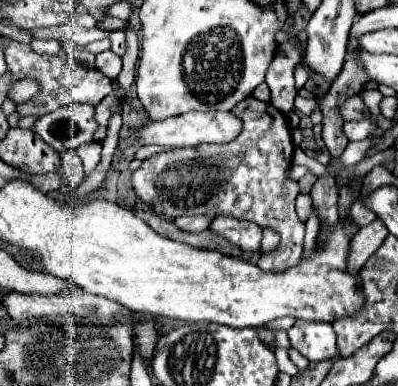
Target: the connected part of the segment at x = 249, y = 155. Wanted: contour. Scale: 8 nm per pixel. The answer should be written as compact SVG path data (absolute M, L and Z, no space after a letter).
M252 95L240 101L232 113L242 121L242 131L234 141L156 153L144 159L140 169L132 173L132 187L136 195L156 215L164 215L164 219L180 215L204 215L216 219L224 215L274 229L280 235L280 244L268 255L260 257L258 267L262 271L290 269L302 259L304 223L294 211L294 199L300 191L298 183L286 177L294 153L288 121L284 117L284 125L274 125L276 109Z

